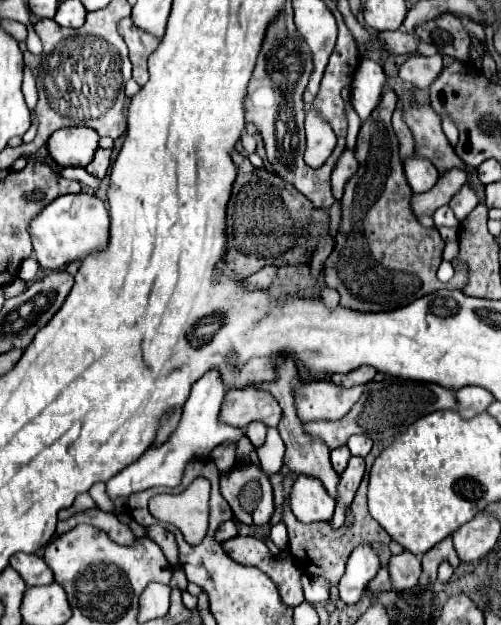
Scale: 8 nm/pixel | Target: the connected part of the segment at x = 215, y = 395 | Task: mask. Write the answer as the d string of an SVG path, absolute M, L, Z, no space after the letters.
M217 369L207 371L193 387L191 387L191 395L187 399L187 403L183 405L183 417L179 421L179 427L173 431L173 435L159 447L147 449L139 461L127 465L123 471L119 471L119 475L111 477L107 481L107 495L109 499L117 499L117 497L129 497L131 493L137 491L145 491L149 487L155 485L165 485L165 487L177 487L185 465L193 459L207 459L209 453L225 441L239 441L245 433L243 429L237 427L229 427L219 423L219 409L223 403L223 395L225 395L225 385L221 381L221 373Z

